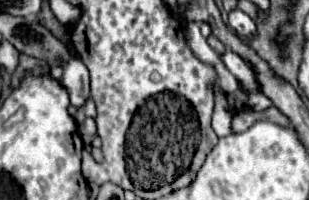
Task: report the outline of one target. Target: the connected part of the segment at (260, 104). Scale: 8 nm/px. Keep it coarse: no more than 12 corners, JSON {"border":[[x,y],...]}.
{"border":[[248,94],[254,110],[266,110],[272,102],[266,94]]}

